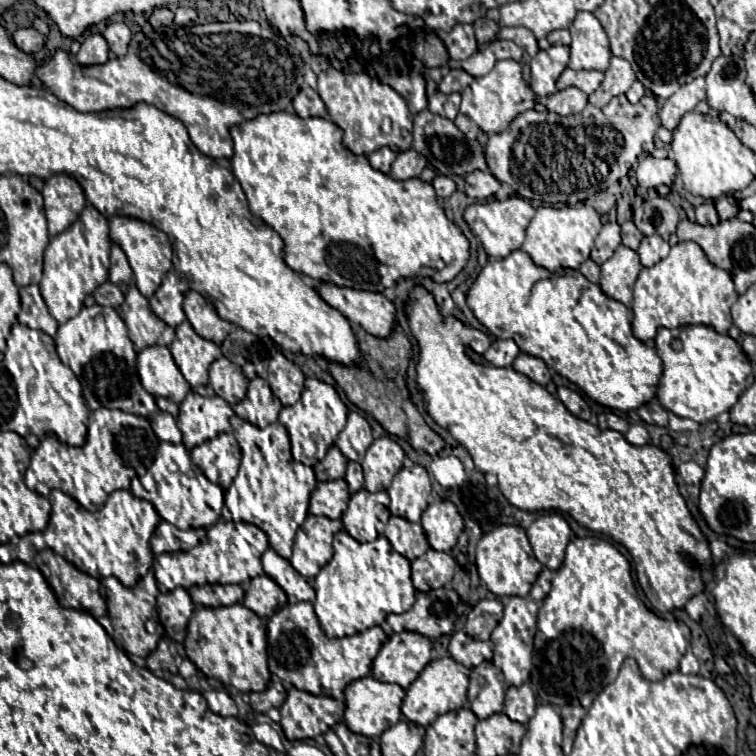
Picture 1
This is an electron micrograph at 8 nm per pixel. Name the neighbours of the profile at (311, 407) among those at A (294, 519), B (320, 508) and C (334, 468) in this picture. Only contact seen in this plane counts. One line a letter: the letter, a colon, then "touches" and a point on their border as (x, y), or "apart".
A: touches (290, 446)
B: apart
C: touches (325, 454)

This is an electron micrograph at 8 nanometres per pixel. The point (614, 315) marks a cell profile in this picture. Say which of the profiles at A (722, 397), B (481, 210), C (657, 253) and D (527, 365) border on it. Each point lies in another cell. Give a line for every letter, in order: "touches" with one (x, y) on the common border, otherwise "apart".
A: touches (662, 369)
B: touches (505, 257)
C: apart
D: touches (540, 358)

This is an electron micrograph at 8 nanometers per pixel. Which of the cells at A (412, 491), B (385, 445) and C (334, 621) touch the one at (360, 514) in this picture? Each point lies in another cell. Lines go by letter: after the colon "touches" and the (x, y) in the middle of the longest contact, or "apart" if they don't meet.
A: touches (388, 503)
B: touches (374, 491)
C: touches (357, 539)

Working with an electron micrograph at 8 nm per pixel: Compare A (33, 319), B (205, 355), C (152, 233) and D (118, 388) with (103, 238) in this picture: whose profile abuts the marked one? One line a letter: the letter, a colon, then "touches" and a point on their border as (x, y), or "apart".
A: touches (46, 305)
B: apart
C: touches (109, 230)
D: touches (72, 317)

